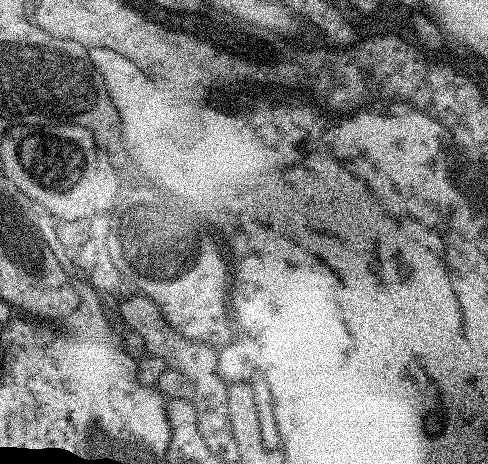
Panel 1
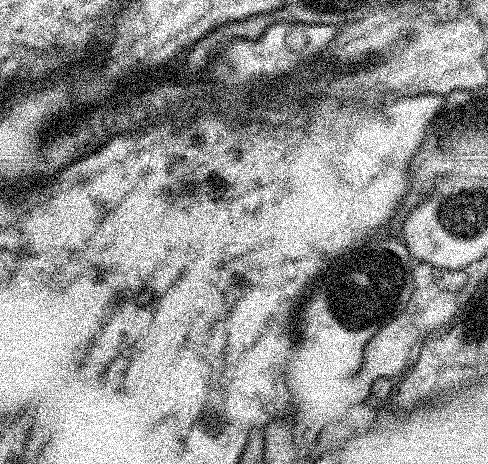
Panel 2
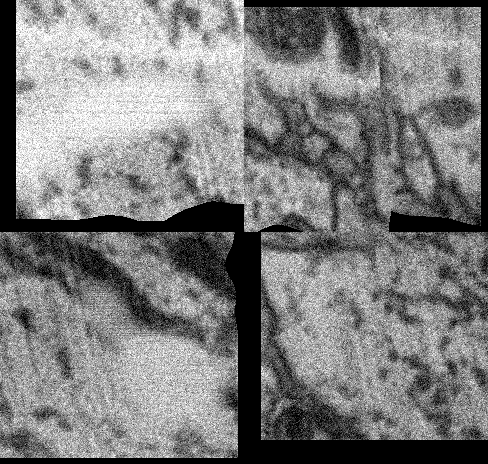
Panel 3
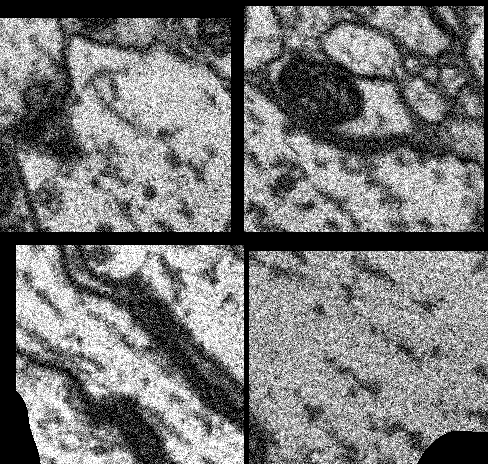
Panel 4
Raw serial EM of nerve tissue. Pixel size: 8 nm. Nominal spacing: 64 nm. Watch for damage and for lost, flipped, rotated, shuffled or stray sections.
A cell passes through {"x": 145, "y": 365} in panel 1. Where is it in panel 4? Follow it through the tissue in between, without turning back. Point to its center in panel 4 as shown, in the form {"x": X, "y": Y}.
{"x": 451, "y": 80}

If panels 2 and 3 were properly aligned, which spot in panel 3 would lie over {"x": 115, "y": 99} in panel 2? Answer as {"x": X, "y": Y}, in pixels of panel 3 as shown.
{"x": 60, "y": 244}

